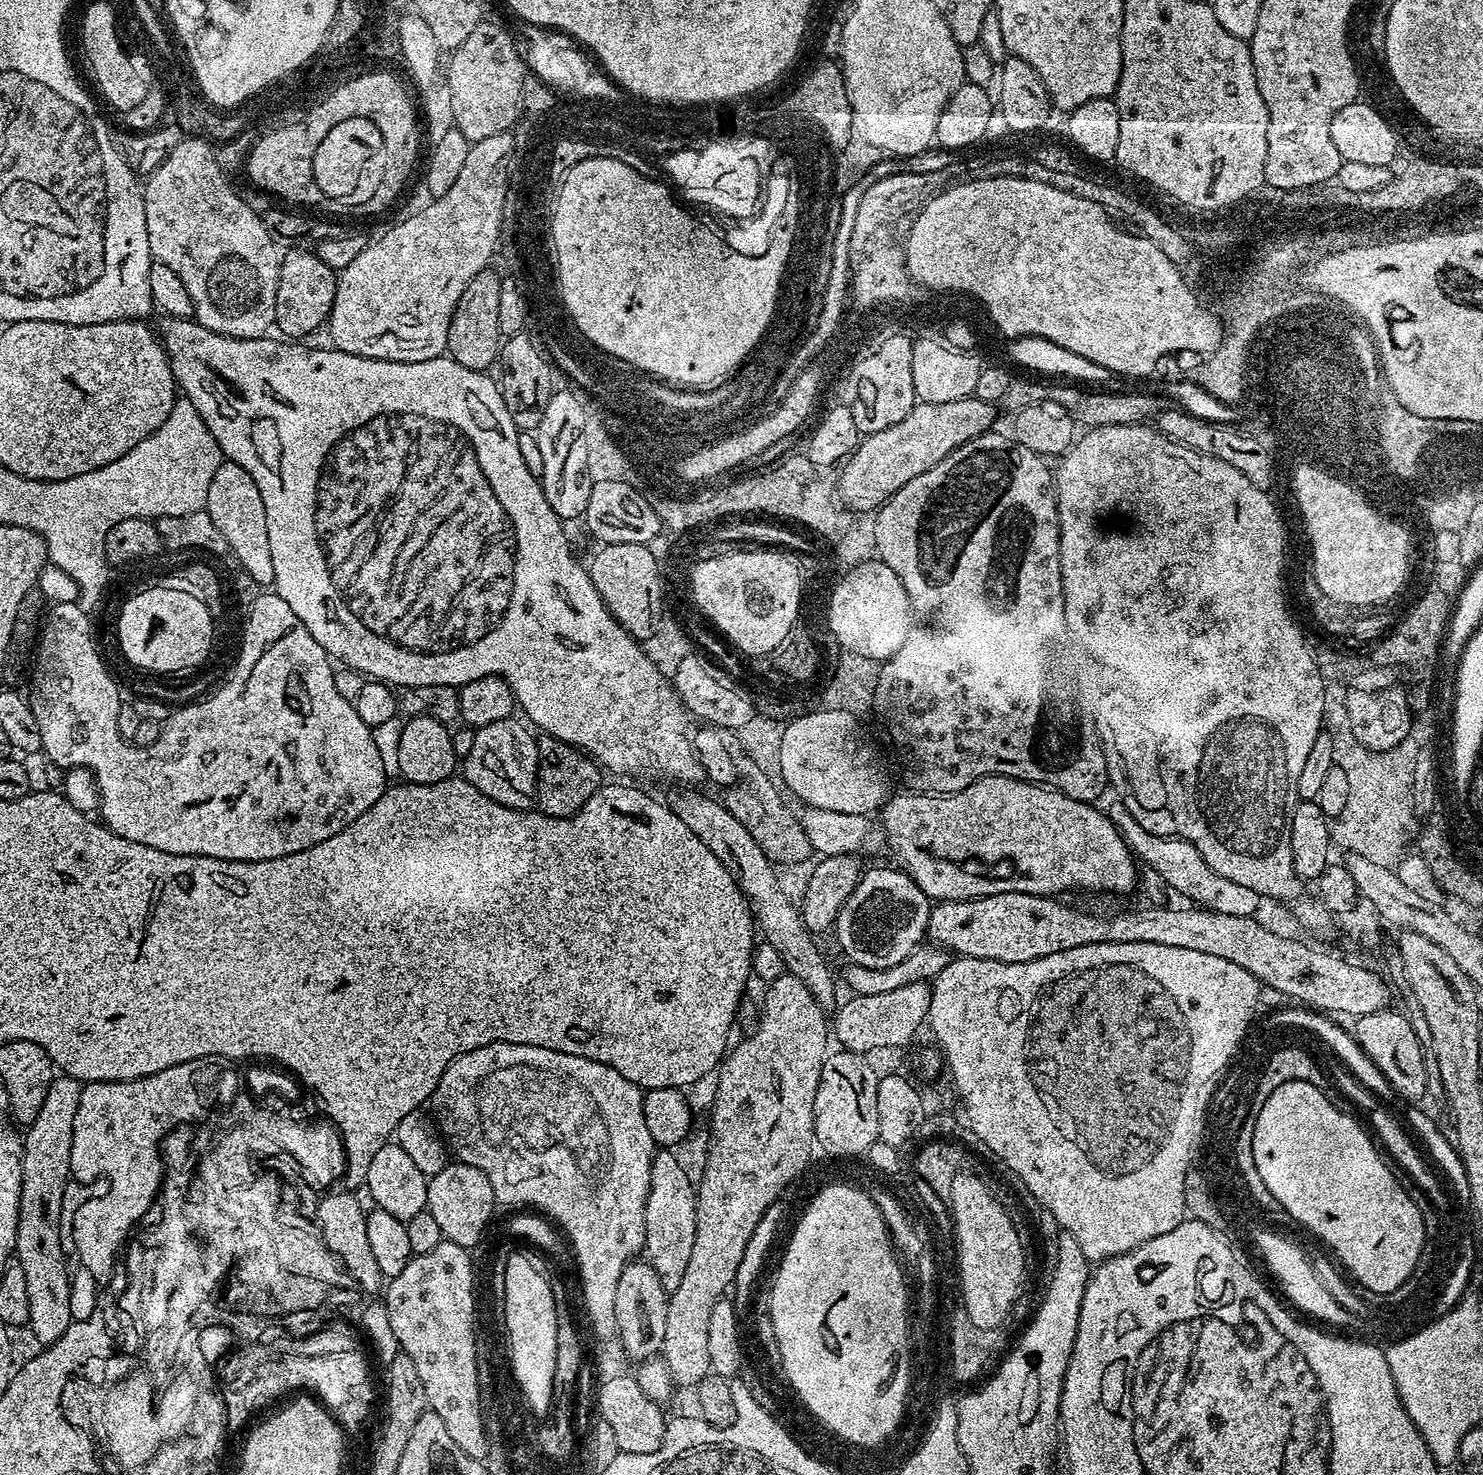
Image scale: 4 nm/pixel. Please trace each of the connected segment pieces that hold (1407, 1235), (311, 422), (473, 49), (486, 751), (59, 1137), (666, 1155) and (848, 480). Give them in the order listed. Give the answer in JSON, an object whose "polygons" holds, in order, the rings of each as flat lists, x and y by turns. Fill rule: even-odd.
{"polygons":[[[1288,1081,1282,1086,1278,1086,1273,1092,1264,1096,1260,1108,1262,1115,1258,1118,1258,1127,1256,1127,1256,1164,1262,1166,1263,1180,1267,1180,1267,1189,1272,1188,1272,1193,1280,1196,1282,1202,1281,1207,1295,1220,1295,1223,1306,1231,1313,1232,1342,1263,1348,1267,1348,1272,1361,1284,1361,1289,1369,1292,1389,1292,1390,1290,1398,1290,1398,1286,1402,1286,1402,1282,1406,1282,1406,1278,1410,1278,1410,1274,1414,1270,1414,1266,1418,1262,1420,1253,1424,1244,1424,1225,1420,1222,1420,1206,1419,1203,1396,1181,1394,1173,1388,1169,1389,1161,1385,1159,1379,1152,1372,1152,1373,1137,1371,1135,1364,1136,1364,1132,1360,1128,1356,1128,1356,1124,1352,1120,1348,1120,1348,1116,1344,1112,1339,1112,1332,1104,1324,1104,1324,1100,1320,1096,1316,1096,1317,1089,1310,1086,1305,1081]],[[171,318,163,321,165,324,158,328,158,335,163,343,164,352,168,355,168,361,172,367,172,373,176,379,177,389,183,395,194,402,194,410,202,414,202,422,206,422,206,430,214,438,214,442,220,447,221,457,225,461,232,461,242,466,250,477,257,483,258,491,262,496,262,502,265,503,266,525,269,531,271,557,274,560,274,590,286,601,290,610,298,614,302,626,314,634,314,642,328,651,329,657,341,665,353,668,356,672,373,680,384,681,389,686,399,686,409,688,410,686,450,686,456,688,461,684,469,684,478,678,497,675,503,677,504,681,510,686,510,690,516,696,516,703,519,711,524,711,527,723,533,729,541,728,539,731,546,736,552,736,556,740,561,740,572,747,583,750,591,756,601,769,612,772,636,772,639,768,653,768,656,772,661,772,664,776,673,776,676,780,684,780,692,771,697,771,698,756,693,749,693,737,688,730,689,713,686,711,684,703,676,696,676,689,672,687,669,677,663,676,656,668,654,662,650,660,644,652,641,641,635,640,617,620,610,614,607,607,602,602,598,590,594,590,594,582,589,569,584,568,576,561,576,556,572,553,572,548,568,545,568,536,564,533,565,525,556,517,554,510,550,510,550,502,546,502,544,490,540,487,539,479,526,470,526,462,522,462,522,453,518,451,518,438,520,432,514,426,510,414,506,410,506,402,502,398,497,381,488,377,484,372,475,372,466,366,462,366,456,360,441,354,435,356,433,360,426,362,414,362,413,364,403,364,393,360,371,360,362,358,354,354,338,352,331,346,325,348,307,348,304,342,289,342,284,338,269,338,268,336,259,336,258,338,230,338,222,334,214,334,214,330,206,330,206,326,196,323,195,319,174,320]],[[482,22,478,26,474,26,473,32,466,37,466,42,462,42,462,46,451,49,449,58,446,60,446,70,448,66,448,96,446,95,446,105,453,111,453,122,454,127,468,139,469,145,477,144,482,142,482,138,491,138,493,134,502,134,503,132,509,131,513,125,517,122,517,117,520,115,520,99,522,98,522,84,526,75,526,60,522,55,521,49,512,41,512,36,503,28,500,24,488,24,488,22]],[[516,718,490,722,488,726,477,728,474,743,470,745,470,754,462,757,463,779,482,790,486,798,502,806,531,809,536,798,536,779,540,765,540,746,537,737,531,734,529,725,524,722,519,724]],[[63,1074,53,1079,52,1085,46,1090,46,1098,34,1122,27,1125,23,1133,24,1153,22,1154,22,1190,18,1206,18,1230,16,1231,15,1259,26,1274,26,1290,30,1294,30,1318,27,1327,32,1328,32,1336,47,1346,58,1342,62,1334,72,1324,70,1314,70,1268,64,1265,66,1254,62,1250,60,1237,60,1219,62,1218,62,1194,66,1194,66,1186,70,1183,70,1146,74,1142,74,1114,78,1114,78,1098,80,1097,81,1081,73,1076]],[[659,1149,651,1162,651,1186,646,1200,646,1238,644,1254,647,1263,658,1274,669,1294,676,1291,694,1250,697,1234,696,1186,671,1149]],[[974,394,937,404,917,402,902,422,894,422,894,426,886,430,867,433,851,456,843,461,840,481,837,479,834,484,839,503,845,509,853,508,856,514,875,513,881,504,902,490,910,478,926,474,930,466,938,466,938,462,958,450,958,446,989,431,995,425,992,424,996,420,994,409,991,403,979,400]]]}

